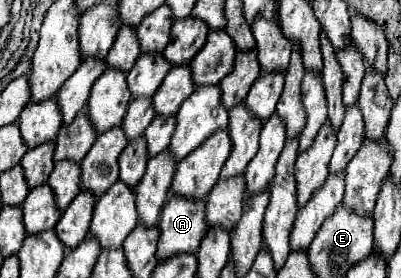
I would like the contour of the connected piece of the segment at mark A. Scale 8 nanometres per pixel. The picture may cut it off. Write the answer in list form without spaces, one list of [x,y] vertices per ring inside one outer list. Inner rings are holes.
[[[168,197],[168,201],[164,203],[162,209],[162,217],[158,223],[158,231],[160,231],[160,239],[158,239],[158,251],[156,257],[158,261],[182,255],[182,253],[196,253],[200,247],[202,237],[208,231],[208,225],[204,221],[204,201],[190,201],[190,199],[182,199],[182,197]]]

